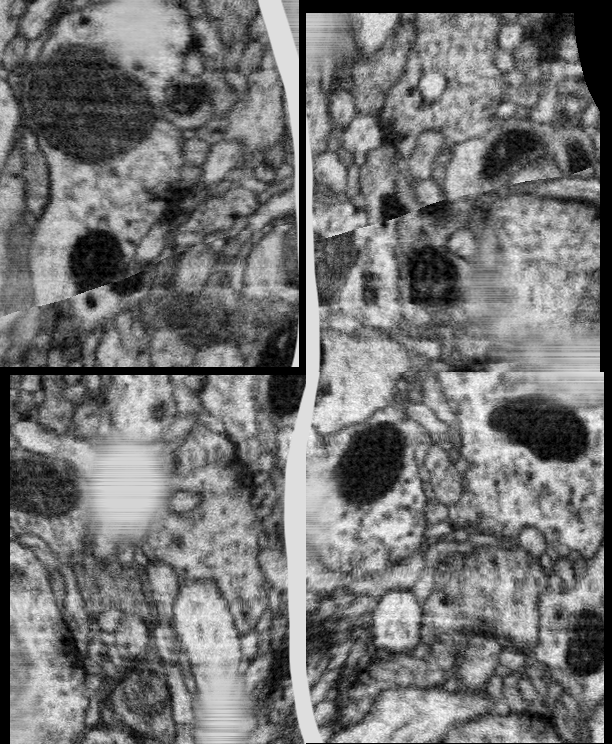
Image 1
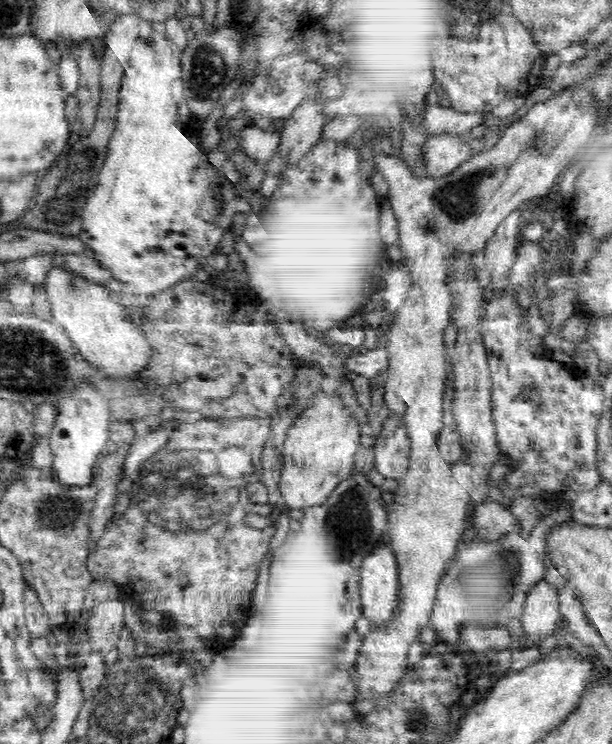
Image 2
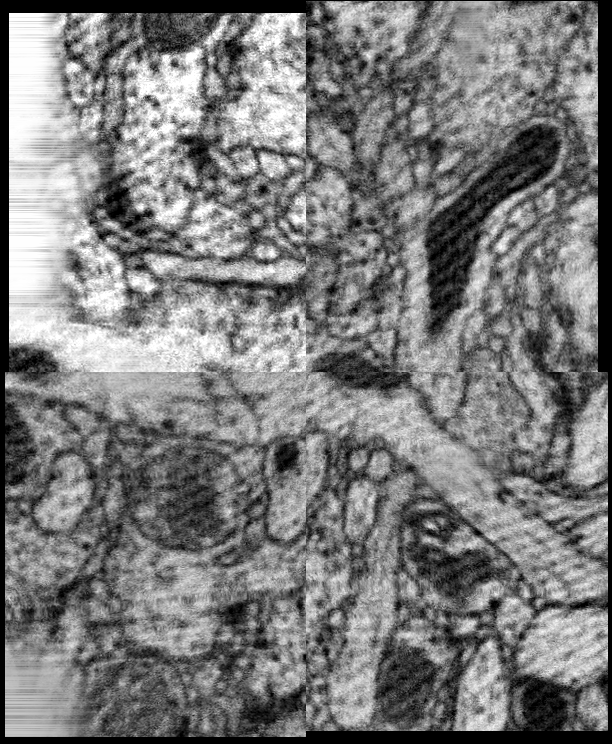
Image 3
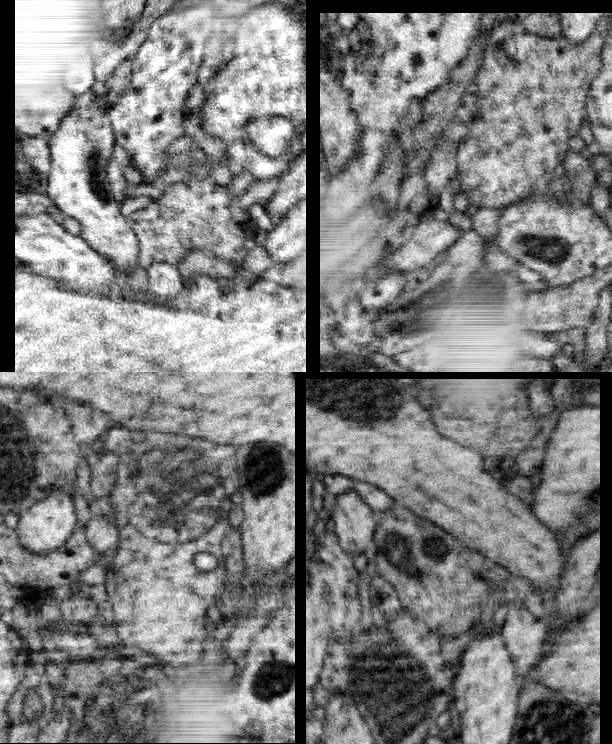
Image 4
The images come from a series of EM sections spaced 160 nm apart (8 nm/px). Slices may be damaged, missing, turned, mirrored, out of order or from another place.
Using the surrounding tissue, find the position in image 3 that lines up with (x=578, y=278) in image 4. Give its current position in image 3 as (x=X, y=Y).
(x=524, y=252)

